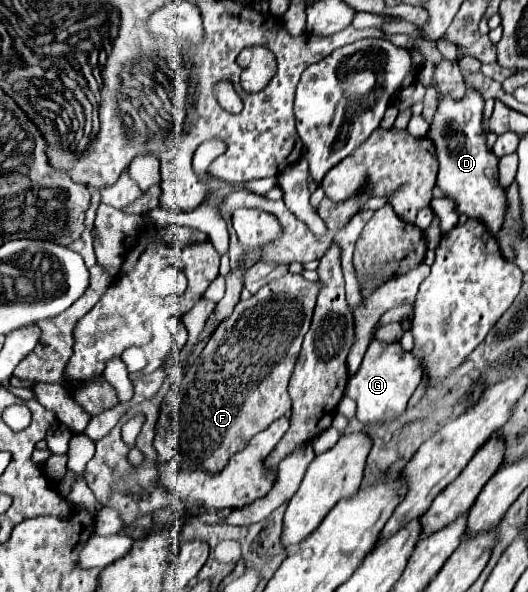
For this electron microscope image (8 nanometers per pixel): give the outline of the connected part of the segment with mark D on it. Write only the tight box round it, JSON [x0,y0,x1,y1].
[426,85,508,235]

